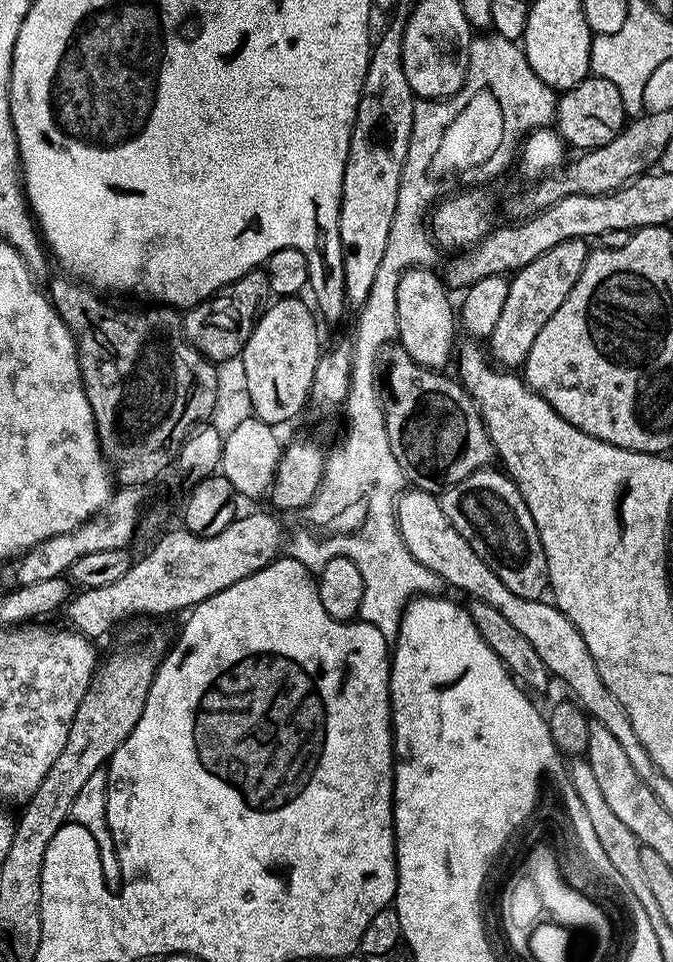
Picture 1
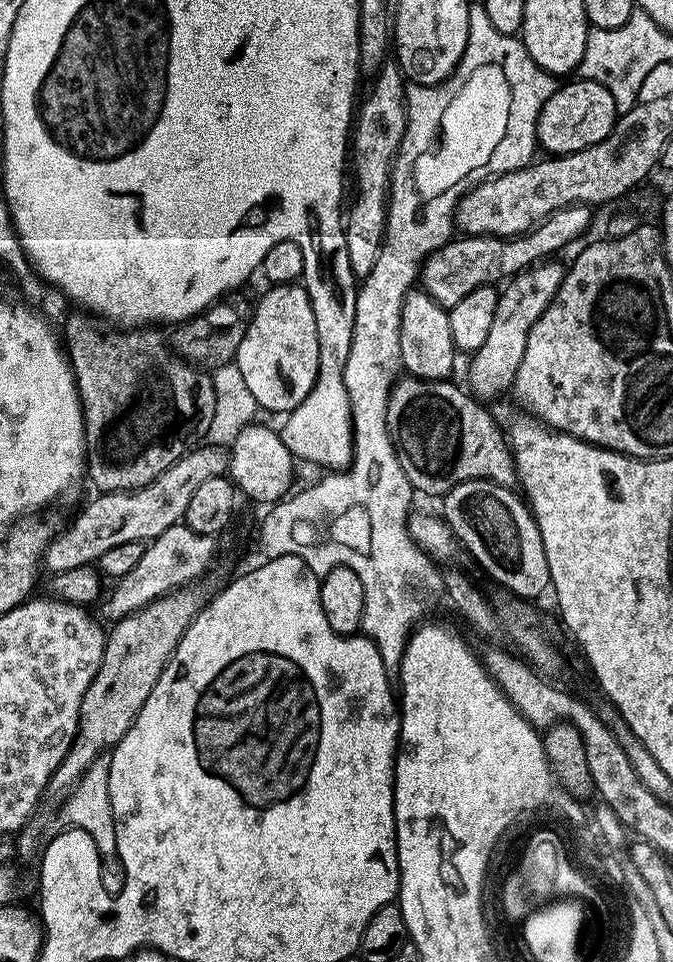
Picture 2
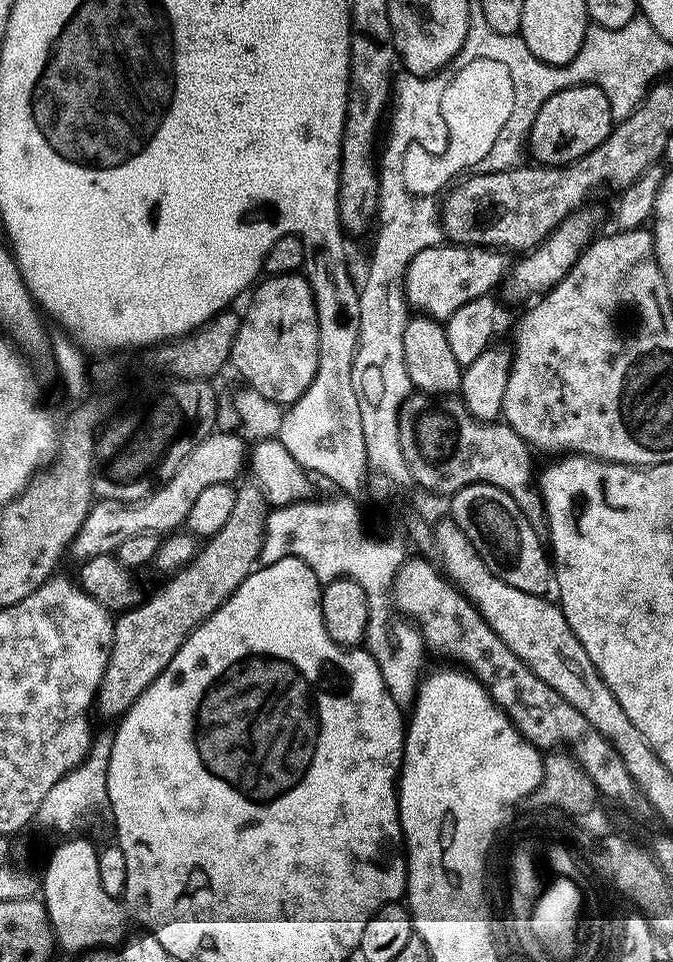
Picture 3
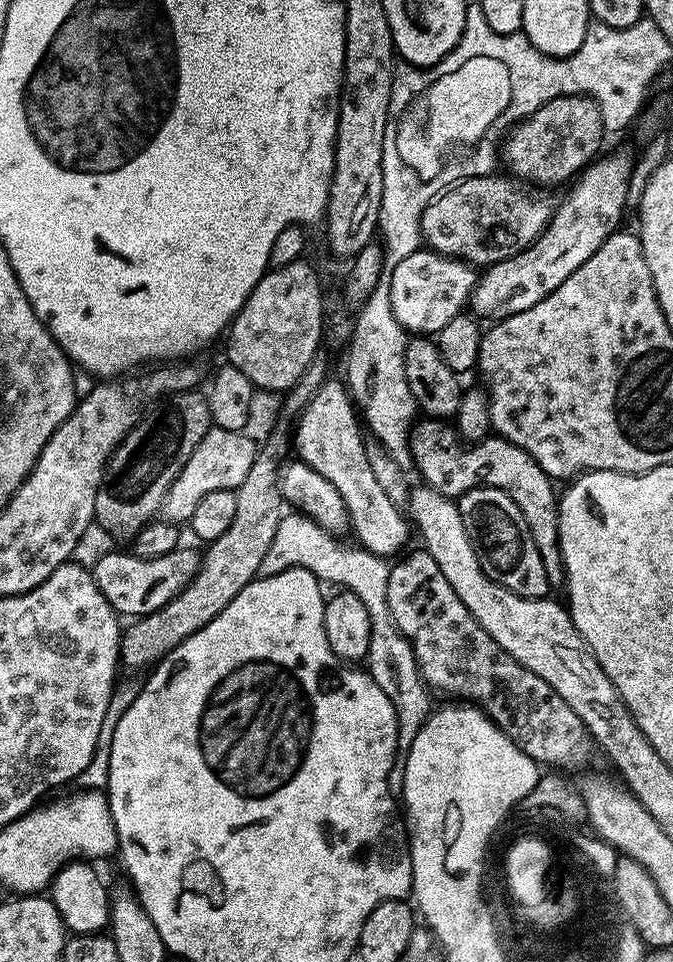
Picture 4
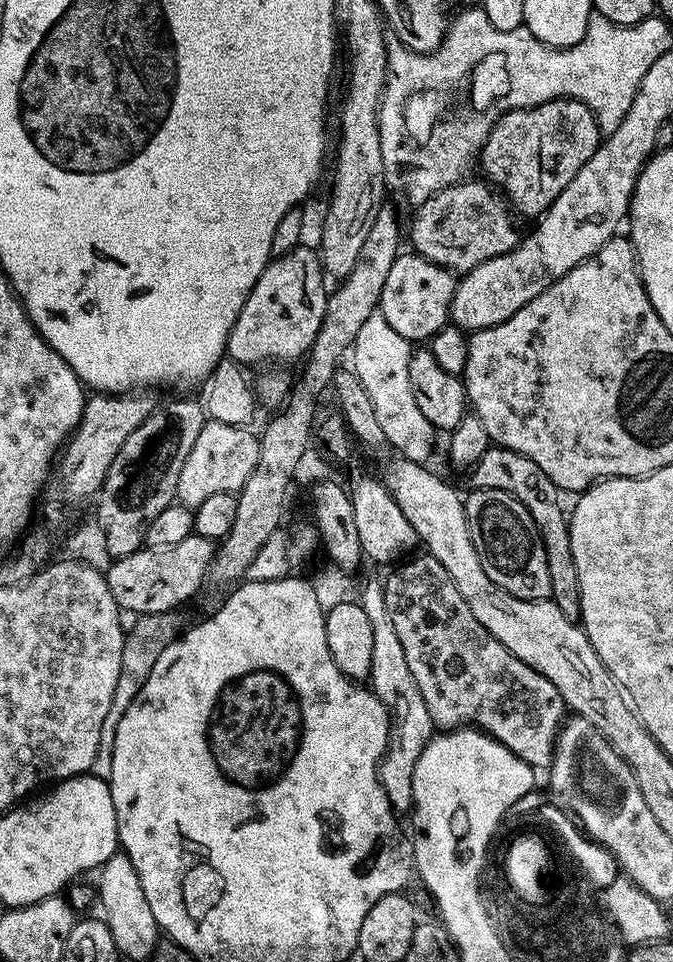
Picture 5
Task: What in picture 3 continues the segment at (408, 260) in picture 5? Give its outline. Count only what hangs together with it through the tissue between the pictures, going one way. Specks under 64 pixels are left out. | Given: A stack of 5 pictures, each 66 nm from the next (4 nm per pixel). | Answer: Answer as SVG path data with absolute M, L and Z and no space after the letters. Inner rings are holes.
M451 242L435 244L433 248L414 254L404 275L404 298L409 309L419 315L446 321L458 306L466 306L466 302L474 302L474 298L489 295L493 291L491 288L501 287L510 267L507 258L503 251L494 248L475 248Z

